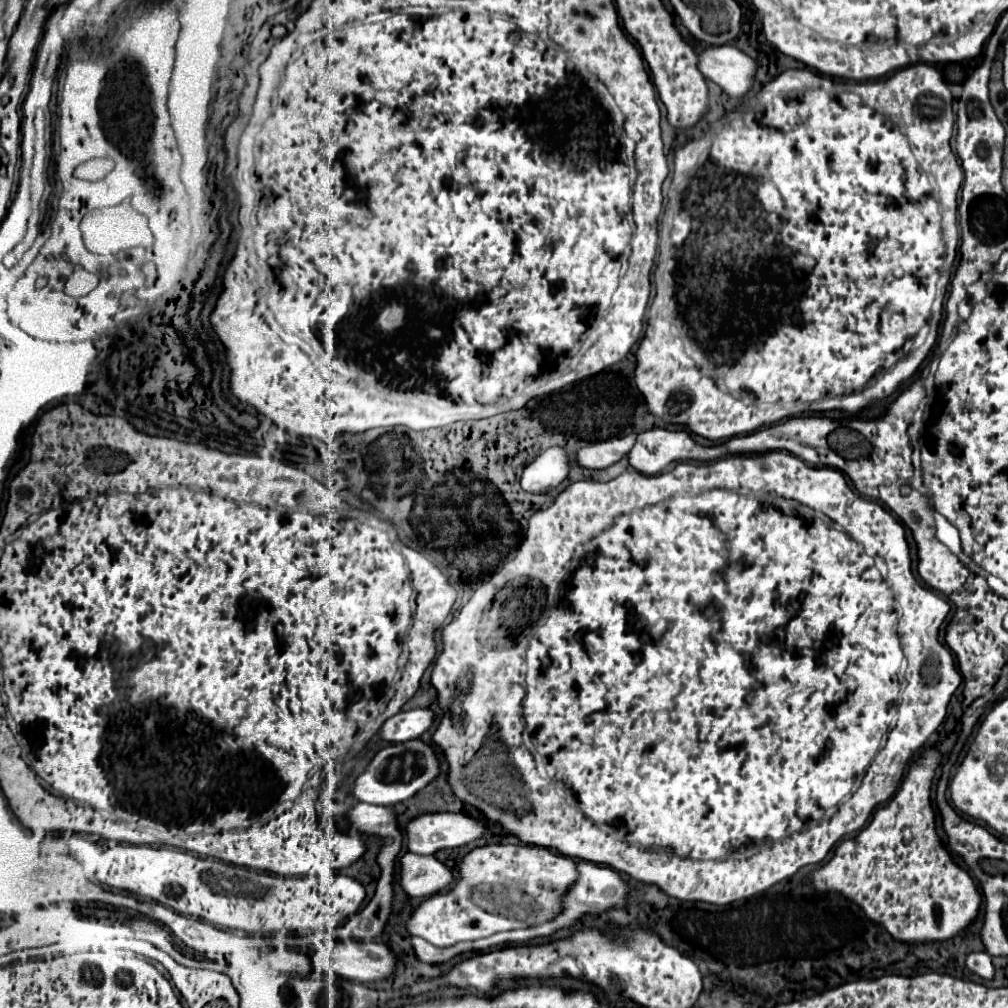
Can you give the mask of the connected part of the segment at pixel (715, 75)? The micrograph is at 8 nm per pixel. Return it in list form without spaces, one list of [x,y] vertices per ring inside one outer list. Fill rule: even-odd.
[[[730,45],[708,47],[698,53],[698,67],[708,81],[720,85],[730,97],[742,97],[754,85],[756,63]]]

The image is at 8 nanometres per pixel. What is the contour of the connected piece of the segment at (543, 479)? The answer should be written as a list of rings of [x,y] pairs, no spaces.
[[[552,447],[540,453],[522,473],[520,487],[530,493],[546,493],[560,485],[570,471],[570,457],[564,449]]]

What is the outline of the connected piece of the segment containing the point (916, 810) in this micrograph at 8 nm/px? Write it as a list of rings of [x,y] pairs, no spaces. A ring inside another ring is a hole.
[[[936,749],[926,751],[910,769],[910,775],[904,779],[900,791],[892,797],[892,801],[878,809],[866,829],[862,829],[856,837],[846,839],[838,845],[832,861],[812,873],[812,885],[818,891],[840,891],[848,899],[856,901],[866,917],[874,923],[884,925],[884,929],[904,943],[930,943],[930,941],[946,941],[964,931],[974,917],[978,915],[982,897],[972,881],[972,877],[960,869],[944,843],[936,835],[934,813],[930,805],[930,781],[934,777],[934,769],[940,765],[940,753]],[[874,853],[874,869],[884,869],[884,877],[866,875],[866,863],[870,865],[870,855]]]

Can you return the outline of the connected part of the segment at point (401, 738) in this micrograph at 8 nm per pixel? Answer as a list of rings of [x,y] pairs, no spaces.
[[[430,709],[400,711],[382,723],[378,735],[388,743],[404,743],[420,737],[426,729],[430,729],[432,723],[434,723],[434,713]]]

